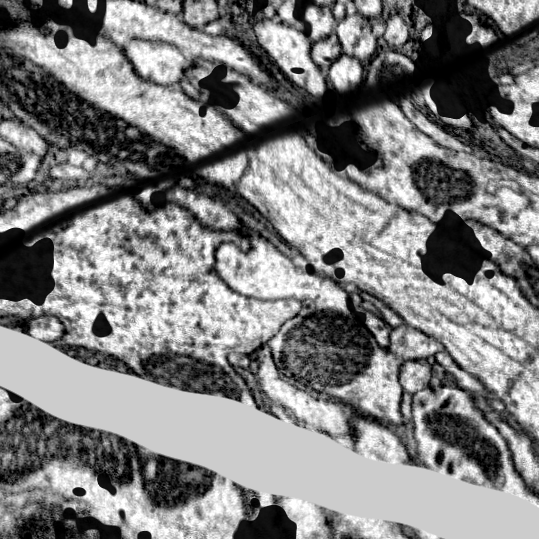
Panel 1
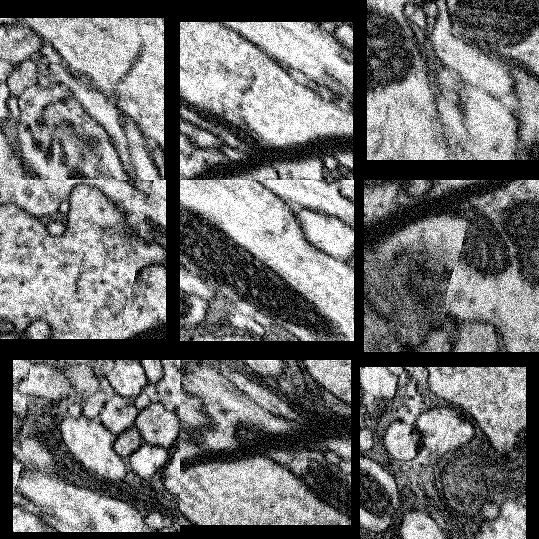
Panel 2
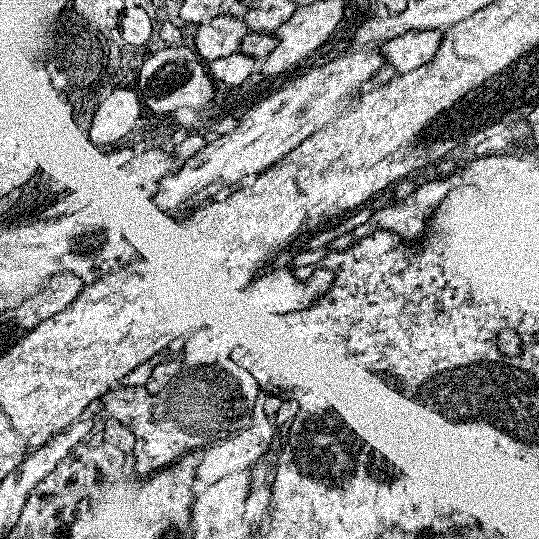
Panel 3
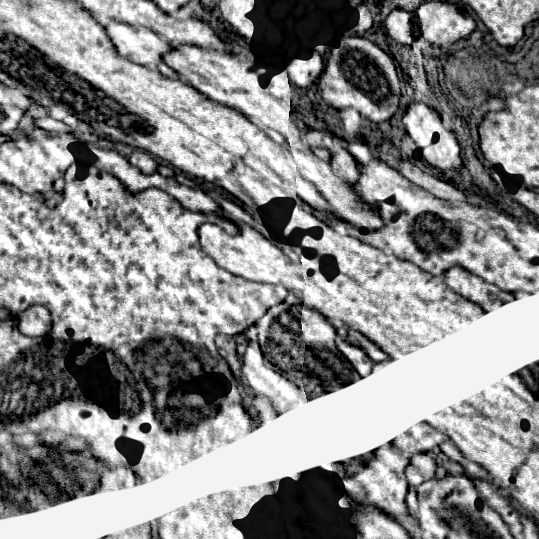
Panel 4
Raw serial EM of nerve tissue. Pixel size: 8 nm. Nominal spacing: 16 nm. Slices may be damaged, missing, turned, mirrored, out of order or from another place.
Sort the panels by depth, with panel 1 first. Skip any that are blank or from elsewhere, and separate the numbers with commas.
1, 4, 2, 3

